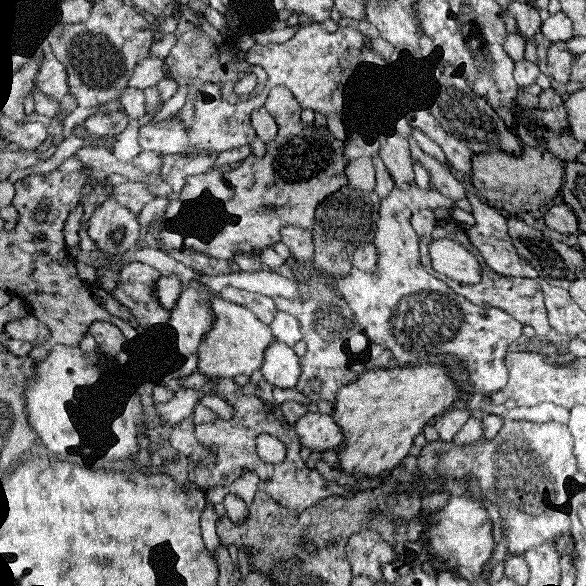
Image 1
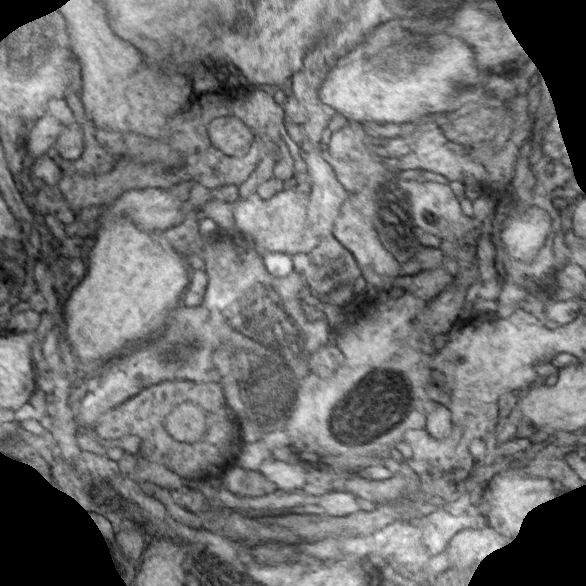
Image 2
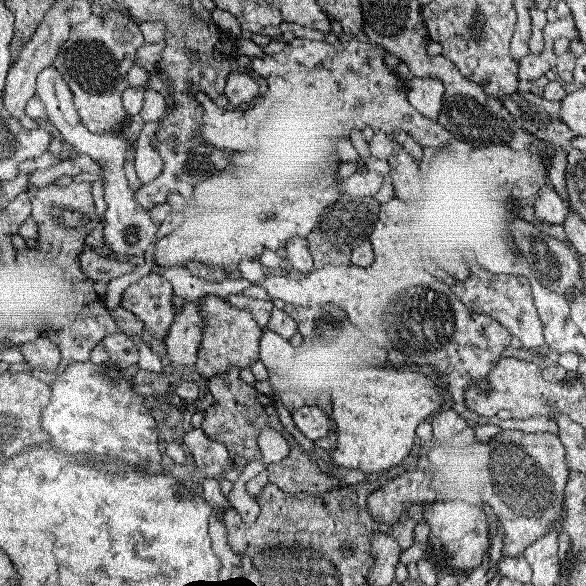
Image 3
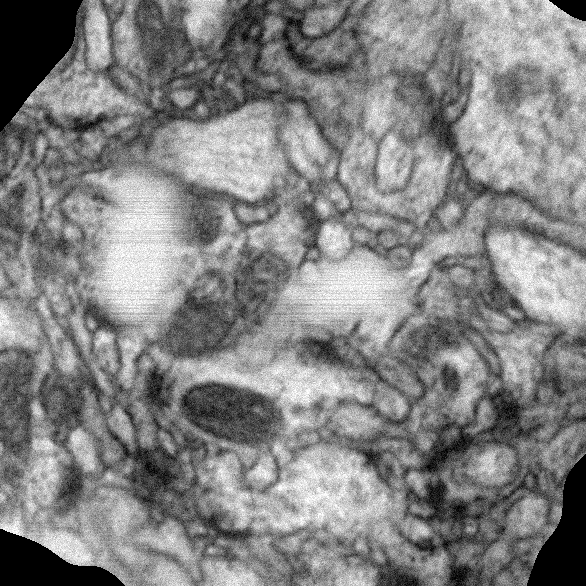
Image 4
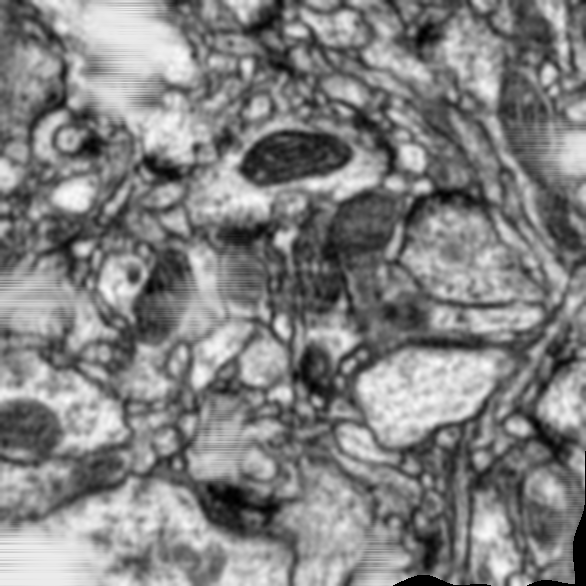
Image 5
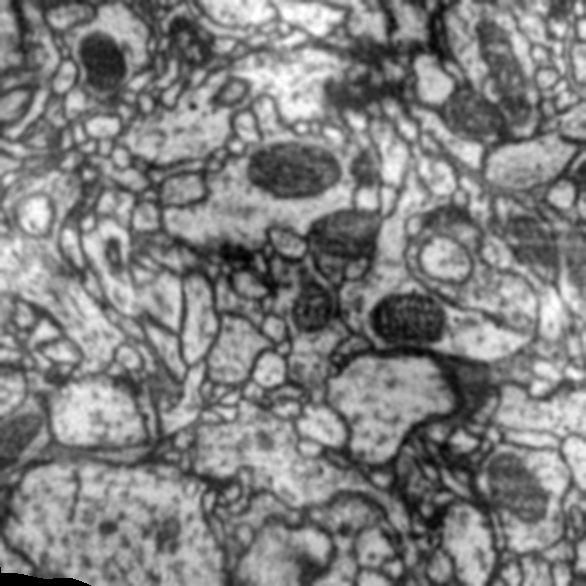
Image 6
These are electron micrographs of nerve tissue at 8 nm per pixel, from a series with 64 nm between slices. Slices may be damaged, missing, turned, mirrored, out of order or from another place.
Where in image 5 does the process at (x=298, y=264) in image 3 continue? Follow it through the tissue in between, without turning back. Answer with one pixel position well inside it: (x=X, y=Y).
(x=287, y=204)

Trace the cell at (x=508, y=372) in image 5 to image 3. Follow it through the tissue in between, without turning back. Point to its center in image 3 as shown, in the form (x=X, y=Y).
(x=377, y=409)

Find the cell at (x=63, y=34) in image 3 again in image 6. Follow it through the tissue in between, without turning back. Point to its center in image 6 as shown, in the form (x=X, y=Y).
(x=10, y=107)

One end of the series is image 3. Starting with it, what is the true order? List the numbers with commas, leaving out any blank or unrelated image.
3, 1, 6, 4, 2, 5

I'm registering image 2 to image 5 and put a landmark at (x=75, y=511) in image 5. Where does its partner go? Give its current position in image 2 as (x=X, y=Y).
(x=314, y=11)

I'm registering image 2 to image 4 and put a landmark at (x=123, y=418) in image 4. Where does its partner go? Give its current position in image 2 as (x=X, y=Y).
(x=333, y=498)

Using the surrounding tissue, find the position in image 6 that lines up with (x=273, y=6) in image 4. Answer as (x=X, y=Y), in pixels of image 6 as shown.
(x=413, y=551)

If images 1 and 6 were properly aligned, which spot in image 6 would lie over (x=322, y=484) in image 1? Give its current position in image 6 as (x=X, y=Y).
(x=321, y=476)

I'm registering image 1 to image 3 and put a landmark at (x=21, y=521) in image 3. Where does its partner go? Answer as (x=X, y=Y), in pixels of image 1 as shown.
(x=23, y=537)

